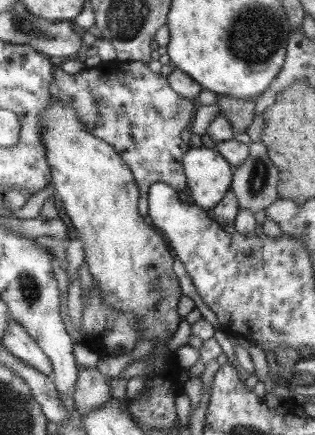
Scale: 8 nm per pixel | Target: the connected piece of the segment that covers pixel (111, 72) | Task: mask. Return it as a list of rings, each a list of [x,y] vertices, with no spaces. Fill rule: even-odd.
[[[117,60],[102,62],[80,73],[68,74],[61,68],[55,73],[56,97],[67,106],[75,107],[89,130],[110,142],[133,171],[141,192],[138,210],[143,217],[148,215],[151,185],[165,183],[176,191],[187,188],[183,154],[189,146],[181,140],[181,132],[191,124],[196,104],[174,91],[161,72],[151,71],[148,63]]]

